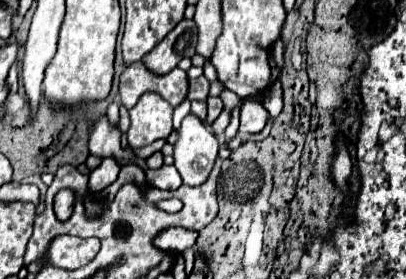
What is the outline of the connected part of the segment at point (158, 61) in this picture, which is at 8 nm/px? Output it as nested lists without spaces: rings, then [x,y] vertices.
[[[183,19],[151,53],[143,57],[143,63],[155,73],[169,73],[183,57],[193,57],[195,47],[197,27],[193,19]]]

